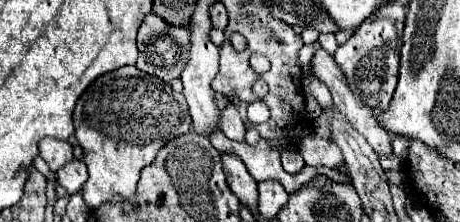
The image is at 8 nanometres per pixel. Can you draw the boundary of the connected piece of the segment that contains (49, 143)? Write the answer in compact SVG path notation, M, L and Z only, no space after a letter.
M53 137L41 139L39 141L39 151L41 151L39 155L47 161L47 165L53 173L73 159L73 147L67 141L53 139Z

